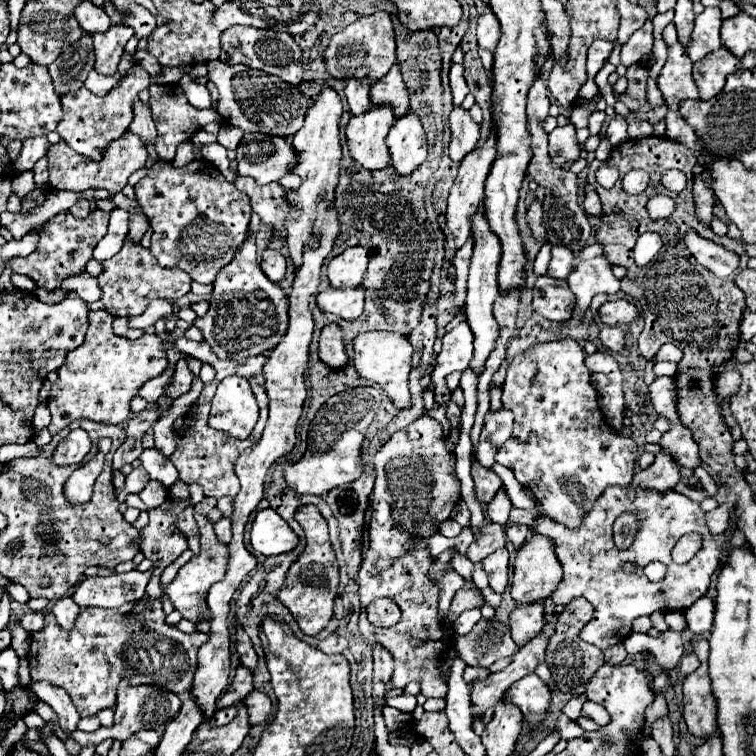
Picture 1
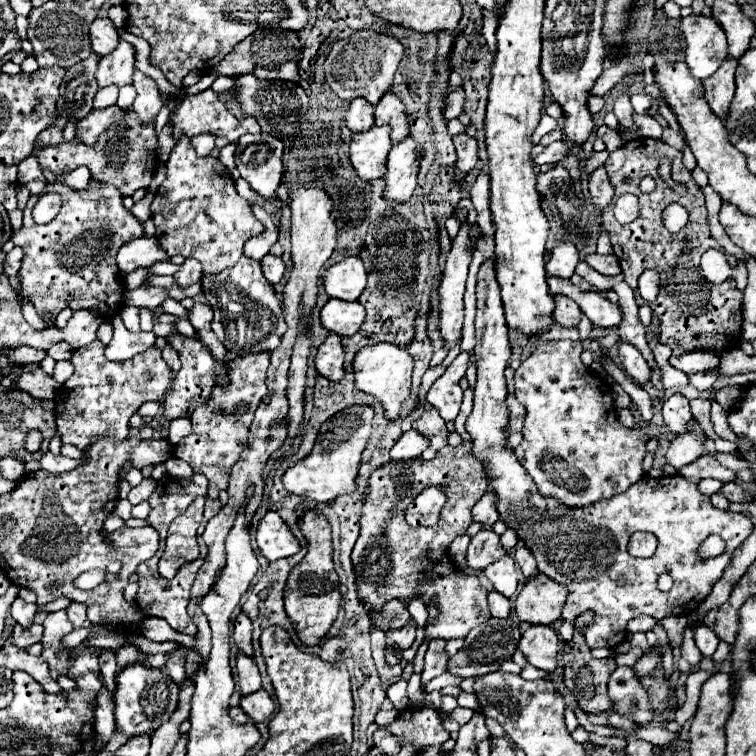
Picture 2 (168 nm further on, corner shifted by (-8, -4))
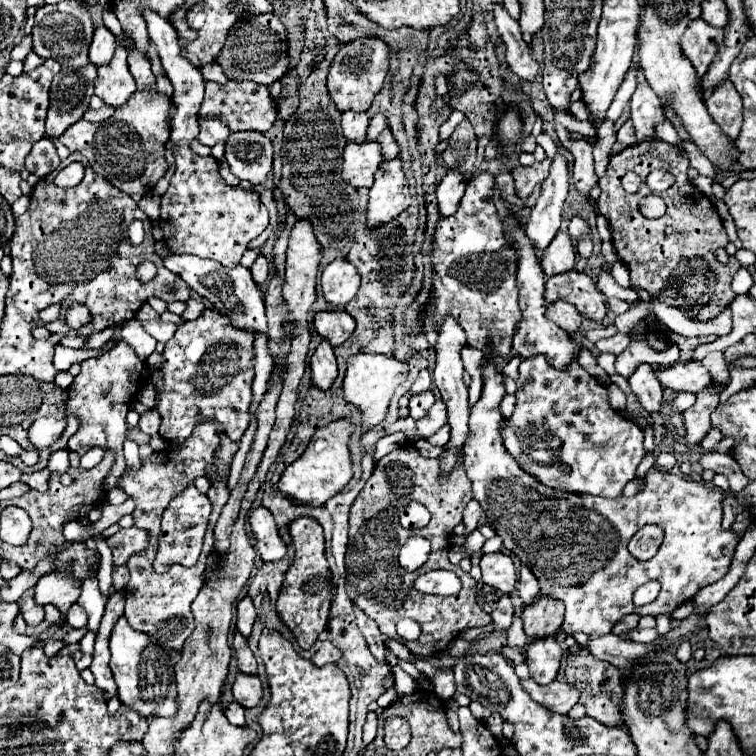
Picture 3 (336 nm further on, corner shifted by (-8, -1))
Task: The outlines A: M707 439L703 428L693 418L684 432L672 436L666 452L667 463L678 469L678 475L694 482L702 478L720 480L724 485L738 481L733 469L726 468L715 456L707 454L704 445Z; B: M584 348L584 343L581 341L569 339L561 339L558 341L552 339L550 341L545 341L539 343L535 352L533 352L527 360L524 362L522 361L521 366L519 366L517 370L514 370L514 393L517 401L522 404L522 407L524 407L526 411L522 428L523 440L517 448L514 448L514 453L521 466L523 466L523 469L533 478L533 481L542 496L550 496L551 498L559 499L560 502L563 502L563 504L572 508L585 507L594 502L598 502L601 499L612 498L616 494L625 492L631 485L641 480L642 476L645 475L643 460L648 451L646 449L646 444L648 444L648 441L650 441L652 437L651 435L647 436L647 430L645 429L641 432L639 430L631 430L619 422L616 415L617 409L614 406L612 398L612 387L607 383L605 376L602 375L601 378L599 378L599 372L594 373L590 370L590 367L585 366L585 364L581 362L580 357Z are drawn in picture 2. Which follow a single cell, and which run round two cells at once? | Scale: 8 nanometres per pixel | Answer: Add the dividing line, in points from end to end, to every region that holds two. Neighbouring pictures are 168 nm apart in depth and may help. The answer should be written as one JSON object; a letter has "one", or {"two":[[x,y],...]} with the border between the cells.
{"A":{"two":[[706,454],[700,455],[677,468]]},"B":"one"}

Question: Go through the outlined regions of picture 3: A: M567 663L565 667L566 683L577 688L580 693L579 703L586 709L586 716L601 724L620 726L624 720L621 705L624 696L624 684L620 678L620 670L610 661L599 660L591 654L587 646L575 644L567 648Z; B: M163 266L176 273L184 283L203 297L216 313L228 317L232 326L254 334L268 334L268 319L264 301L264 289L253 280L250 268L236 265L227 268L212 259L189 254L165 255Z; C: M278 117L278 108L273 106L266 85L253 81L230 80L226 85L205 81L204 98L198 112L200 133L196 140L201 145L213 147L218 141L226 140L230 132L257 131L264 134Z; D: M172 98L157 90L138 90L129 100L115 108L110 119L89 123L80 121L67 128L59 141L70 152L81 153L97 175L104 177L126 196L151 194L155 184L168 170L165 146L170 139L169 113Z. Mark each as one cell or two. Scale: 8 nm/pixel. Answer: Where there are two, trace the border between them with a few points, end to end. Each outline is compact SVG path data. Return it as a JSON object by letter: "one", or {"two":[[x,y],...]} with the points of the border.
{"A":"one","B":"one","C":{"two":[[199,119],[201,117],[216,117],[230,131]]},"D":"one"}

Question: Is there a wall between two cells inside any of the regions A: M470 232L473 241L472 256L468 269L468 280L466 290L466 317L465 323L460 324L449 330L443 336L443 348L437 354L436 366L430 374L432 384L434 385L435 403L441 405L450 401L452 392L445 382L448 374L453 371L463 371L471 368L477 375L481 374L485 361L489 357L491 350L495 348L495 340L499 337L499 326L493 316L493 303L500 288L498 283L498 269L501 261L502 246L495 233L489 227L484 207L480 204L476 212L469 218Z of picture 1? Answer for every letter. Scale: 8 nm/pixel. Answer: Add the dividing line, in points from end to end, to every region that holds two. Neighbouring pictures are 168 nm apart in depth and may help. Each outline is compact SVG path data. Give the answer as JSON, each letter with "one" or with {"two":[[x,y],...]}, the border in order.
{"A":{"two":[[466,322],[472,331],[473,337],[473,352],[468,364],[469,366]]}}

